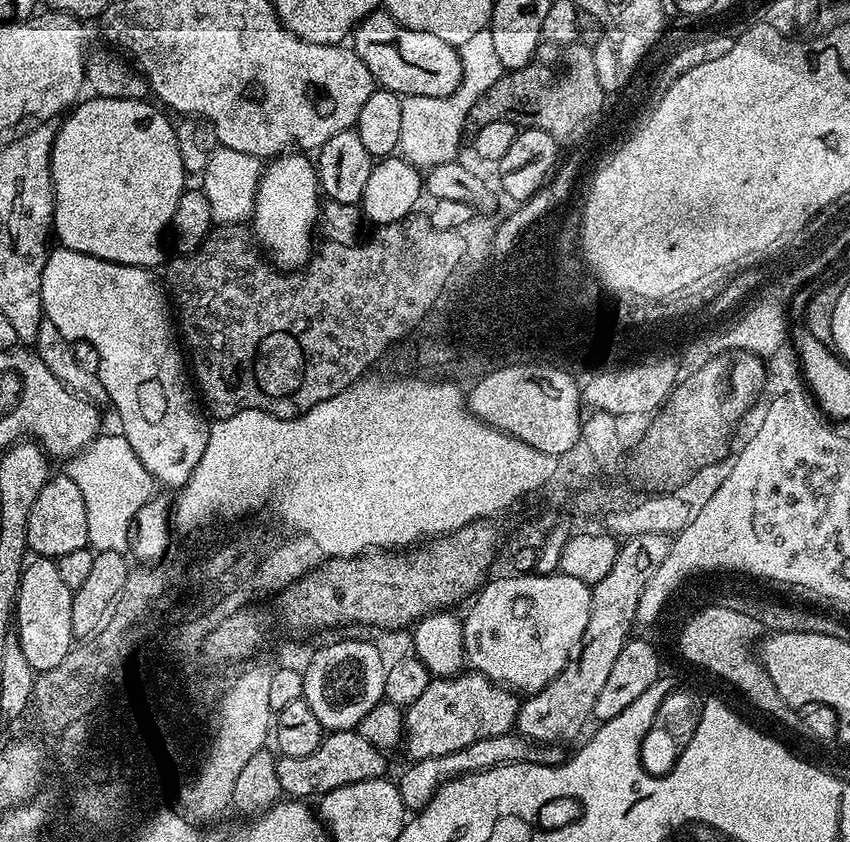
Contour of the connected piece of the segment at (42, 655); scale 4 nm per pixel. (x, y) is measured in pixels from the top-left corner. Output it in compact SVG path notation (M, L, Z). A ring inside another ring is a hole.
M32 558L25 563L20 589L16 594L14 629L20 638L22 651L36 674L58 666L74 647L73 591L66 586L66 578L62 578L55 559Z

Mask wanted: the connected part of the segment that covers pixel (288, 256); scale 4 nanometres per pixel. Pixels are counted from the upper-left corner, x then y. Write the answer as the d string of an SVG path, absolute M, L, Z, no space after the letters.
M281 154L271 161L272 164L263 169L260 185L256 191L256 207L252 210L252 215L250 217L250 231L256 238L256 243L260 245L261 249L266 253L267 259L271 260L273 265L280 270L300 270L303 269L304 265L308 263L310 257L314 252L314 244L312 248L312 224L314 228L314 221L318 216L318 203L316 204L316 196L318 197L318 181L316 178L316 165L311 159L307 160L307 155L304 154Z

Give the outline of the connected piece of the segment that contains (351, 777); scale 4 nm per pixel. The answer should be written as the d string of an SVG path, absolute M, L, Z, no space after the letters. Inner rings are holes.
M359 731L328 732L318 750L306 754L306 758L280 756L277 759L278 786L281 793L288 798L319 798L338 786L350 786L350 782L381 779L388 768L384 756L385 753L366 742Z

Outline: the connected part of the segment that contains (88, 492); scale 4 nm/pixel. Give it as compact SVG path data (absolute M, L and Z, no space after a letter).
M101 434L92 443L67 461L66 474L82 490L86 501L86 526L88 542L96 552L127 553L130 548L130 533L136 515L153 499L154 478L142 466L123 434Z

